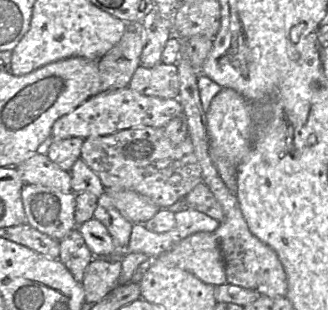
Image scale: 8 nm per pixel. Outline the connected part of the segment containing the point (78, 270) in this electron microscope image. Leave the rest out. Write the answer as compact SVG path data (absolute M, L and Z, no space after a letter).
M78 227L71 230L60 241L58 259L71 272L77 282L82 283L85 271L93 258L94 256L86 245Z

